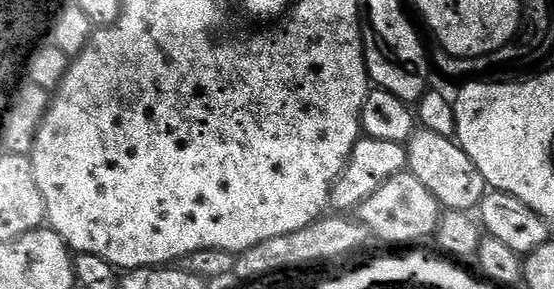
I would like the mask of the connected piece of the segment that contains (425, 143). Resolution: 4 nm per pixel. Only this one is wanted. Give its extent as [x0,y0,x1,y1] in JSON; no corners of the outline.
[406,128,486,214]

